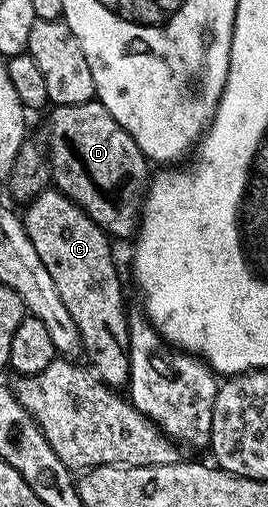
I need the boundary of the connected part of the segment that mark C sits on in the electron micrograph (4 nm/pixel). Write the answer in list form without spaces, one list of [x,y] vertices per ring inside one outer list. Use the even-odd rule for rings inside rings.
[[[54,186],[44,188],[31,200],[26,201],[22,209],[21,219],[29,234],[29,242],[33,242],[33,250],[37,250],[45,270],[49,270],[49,278],[53,278],[53,286],[57,286],[57,294],[61,294],[61,302],[65,302],[65,310],[77,322],[79,343],[82,353],[91,362],[90,367],[102,383],[112,390],[119,390],[130,381],[129,342],[131,335],[127,329],[127,309],[123,304],[123,284],[119,281],[119,272],[115,269],[115,256],[111,253],[112,241],[107,233],[85,214],[85,210],[77,207],[65,193]]]

